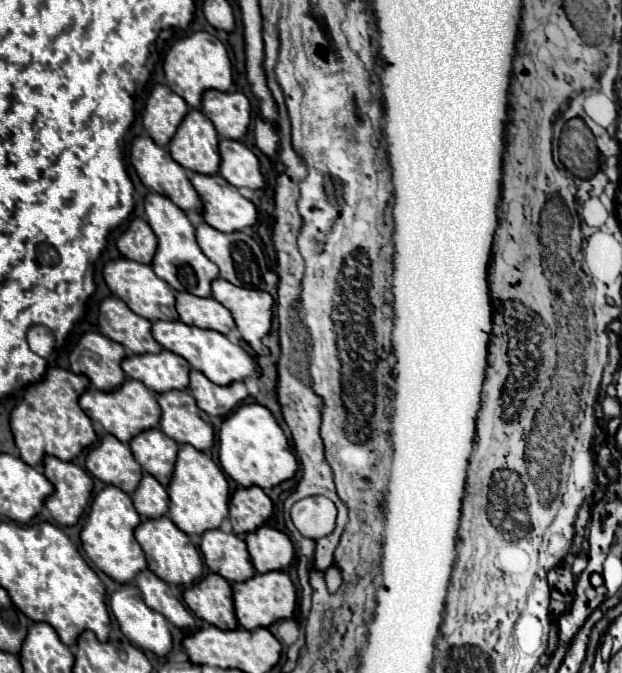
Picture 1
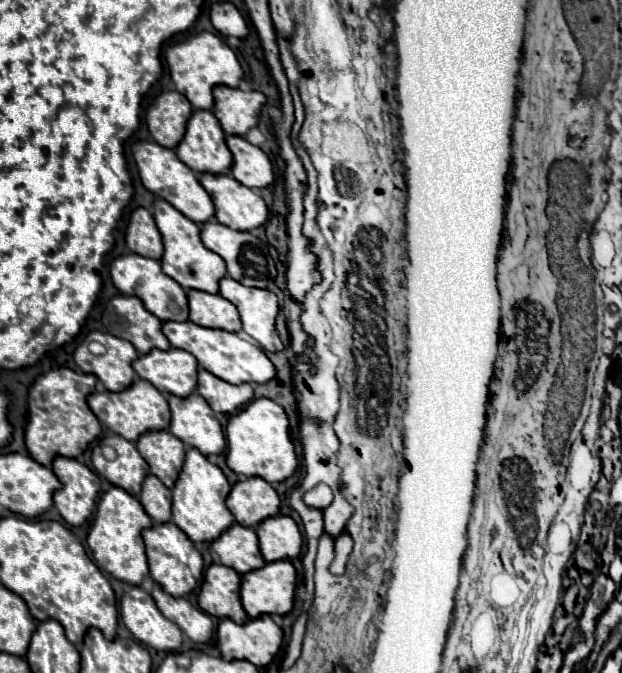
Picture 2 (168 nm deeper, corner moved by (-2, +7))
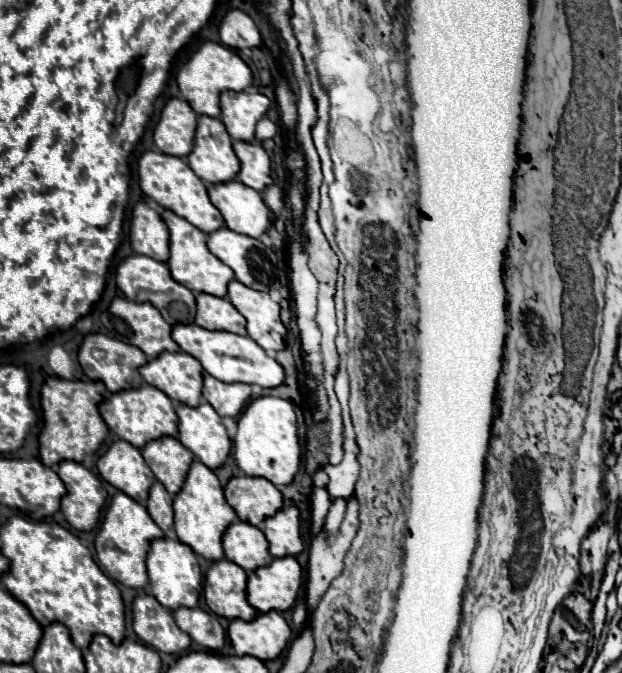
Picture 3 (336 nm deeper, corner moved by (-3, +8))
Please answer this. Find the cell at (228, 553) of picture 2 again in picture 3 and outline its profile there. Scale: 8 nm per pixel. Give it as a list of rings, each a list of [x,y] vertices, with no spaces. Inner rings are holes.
[[[236,521],[224,533],[224,553],[246,571],[264,567],[272,561],[264,533],[244,521]]]

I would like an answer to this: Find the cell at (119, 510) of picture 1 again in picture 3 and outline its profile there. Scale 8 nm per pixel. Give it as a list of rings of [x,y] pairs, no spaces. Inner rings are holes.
[[[116,493],[106,509],[102,527],[94,541],[96,557],[114,581],[118,581],[126,587],[132,587],[132,589],[142,589],[148,585],[146,553],[150,549],[152,539],[160,539],[160,537],[164,537],[164,531],[152,521],[148,511],[140,503],[130,499],[128,495]]]

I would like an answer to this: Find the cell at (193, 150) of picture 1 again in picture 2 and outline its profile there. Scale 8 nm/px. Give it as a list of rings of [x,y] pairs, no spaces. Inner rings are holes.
[[[195,110],[187,122],[185,136],[175,148],[177,156],[195,172],[211,172],[211,174],[227,174],[231,168],[231,152],[225,144],[223,128],[219,126],[219,120],[213,116],[211,110]]]

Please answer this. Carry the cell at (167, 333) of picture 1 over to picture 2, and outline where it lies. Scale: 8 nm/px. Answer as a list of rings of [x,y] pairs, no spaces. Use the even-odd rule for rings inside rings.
[[[171,320],[163,322],[161,330],[163,330],[163,334],[167,336],[167,340],[171,342],[173,348],[181,348],[181,350],[193,354],[201,368],[205,368],[207,372],[215,374],[217,378],[221,378],[229,384],[269,382],[269,380],[275,378],[275,366],[265,356],[265,352],[259,346],[237,338],[237,334],[233,334],[233,332],[203,328],[203,326],[197,326],[189,320],[187,322],[171,322]]]

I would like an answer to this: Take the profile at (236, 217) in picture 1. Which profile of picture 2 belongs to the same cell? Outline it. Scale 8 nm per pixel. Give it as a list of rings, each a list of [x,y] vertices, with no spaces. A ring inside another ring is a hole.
[[[203,174],[199,182],[213,198],[217,222],[233,230],[253,230],[265,224],[267,206],[251,188],[227,174]]]

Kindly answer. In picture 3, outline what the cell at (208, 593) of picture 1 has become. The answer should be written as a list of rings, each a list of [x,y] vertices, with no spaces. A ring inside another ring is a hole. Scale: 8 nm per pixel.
[[[228,559],[214,561],[208,569],[204,597],[218,617],[252,621],[258,615],[246,599],[246,571]]]

